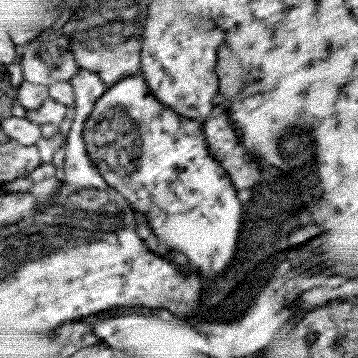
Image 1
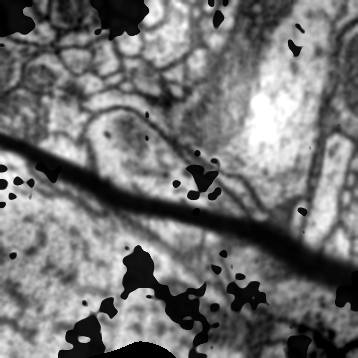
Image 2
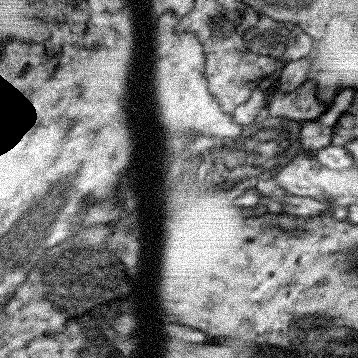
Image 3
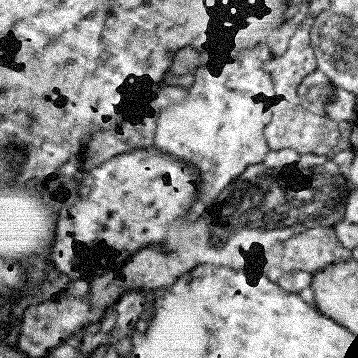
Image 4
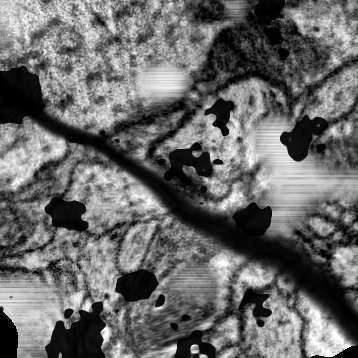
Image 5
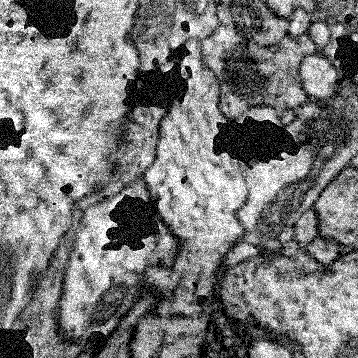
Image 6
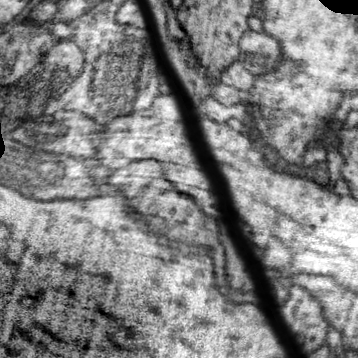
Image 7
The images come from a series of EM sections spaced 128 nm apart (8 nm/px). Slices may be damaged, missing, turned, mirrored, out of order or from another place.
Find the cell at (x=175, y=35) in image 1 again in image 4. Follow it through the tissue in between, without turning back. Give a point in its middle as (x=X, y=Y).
(x=218, y=128)

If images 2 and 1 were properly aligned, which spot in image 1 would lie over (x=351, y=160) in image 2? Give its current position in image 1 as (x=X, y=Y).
(x=120, y=356)

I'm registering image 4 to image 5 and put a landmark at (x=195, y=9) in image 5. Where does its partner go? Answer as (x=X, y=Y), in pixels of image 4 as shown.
(x=0, y=158)

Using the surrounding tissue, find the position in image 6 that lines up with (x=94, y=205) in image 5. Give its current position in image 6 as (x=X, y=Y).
(x=197, y=80)

